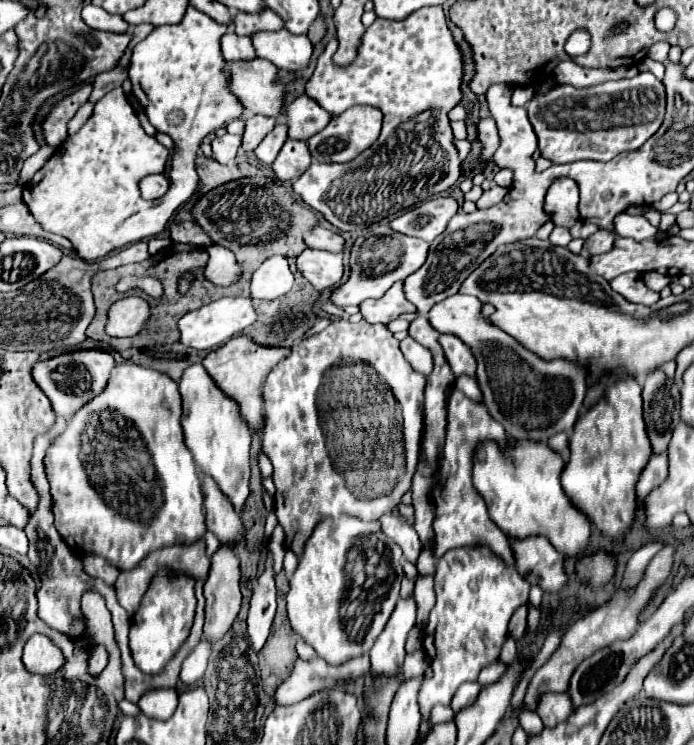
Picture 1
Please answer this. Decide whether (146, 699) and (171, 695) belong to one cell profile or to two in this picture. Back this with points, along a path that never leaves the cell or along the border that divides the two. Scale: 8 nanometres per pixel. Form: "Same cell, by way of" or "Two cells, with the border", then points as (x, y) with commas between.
Same cell, by way of (158, 699)

